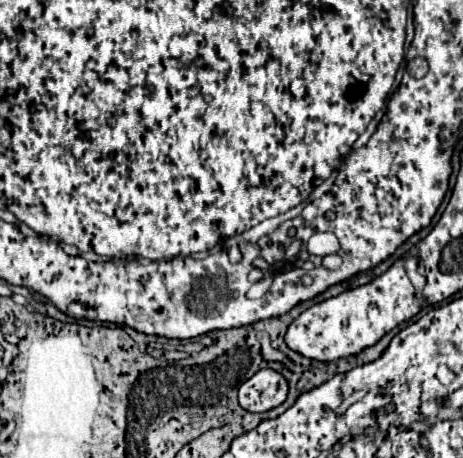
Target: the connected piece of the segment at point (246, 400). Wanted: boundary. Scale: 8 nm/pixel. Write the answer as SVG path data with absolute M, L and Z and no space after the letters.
M259 370L251 380L239 386L239 404L249 412L267 412L287 398L285 378L271 370Z

